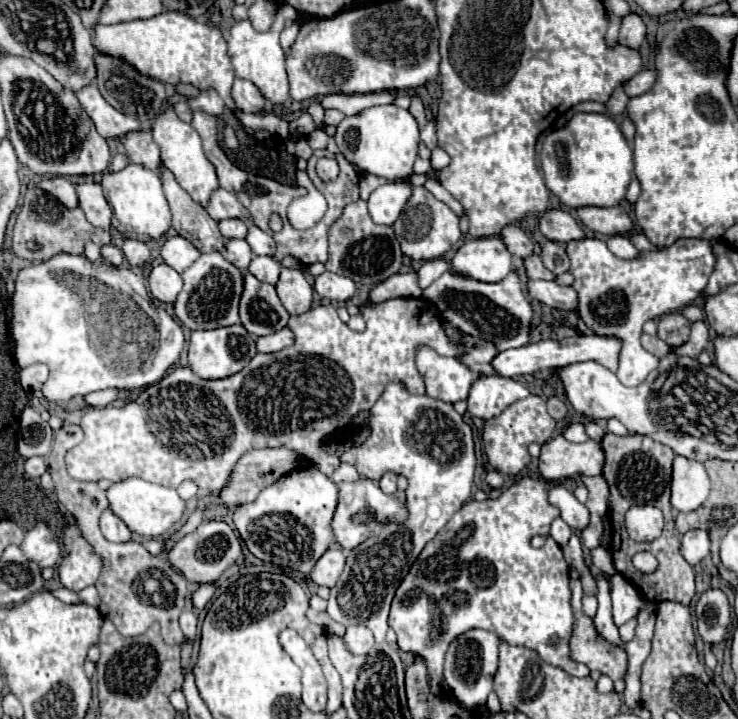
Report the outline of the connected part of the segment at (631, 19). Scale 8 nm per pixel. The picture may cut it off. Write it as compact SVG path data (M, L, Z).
M636 12L626 14L622 18L618 42L622 42L624 46L630 46L630 48L638 48L644 42L644 38L646 38L646 24L644 24L644 20Z

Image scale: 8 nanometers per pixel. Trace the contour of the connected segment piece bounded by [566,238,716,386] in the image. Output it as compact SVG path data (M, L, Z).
M596 238L568 242L566 252L572 262L570 272L574 276L574 290L578 292L578 316L590 330L594 330L594 334L624 340L616 376L626 386L638 386L654 368L658 368L658 358L640 346L642 326L646 320L676 312L700 296L716 262L710 242L680 238L666 250L642 252L638 262L616 258L606 242Z

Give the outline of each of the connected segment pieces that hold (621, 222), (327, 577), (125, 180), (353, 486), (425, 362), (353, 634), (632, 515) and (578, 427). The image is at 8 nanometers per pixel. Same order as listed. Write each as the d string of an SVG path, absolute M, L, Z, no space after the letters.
M612 206L612 208L578 208L578 218L584 226L588 226L594 232L616 236L616 234L630 234L634 230L634 222L624 210L624 206Z
M328 548L324 552L324 556L312 568L310 580L318 586L332 588L338 582L342 570L344 570L344 562L346 562L346 556L340 548Z
M130 164L120 172L106 172L102 176L102 188L106 202L114 212L112 226L120 230L126 238L148 242L162 238L170 230L170 206L164 196L158 174L146 170L144 166Z
M360 478L356 482L340 482L338 484L338 506L336 506L336 512L334 512L334 518L332 518L332 532L334 532L336 542L344 550L354 550L360 542L364 542L366 538L372 536L378 520L396 518L400 514L402 514L402 520L404 520L406 518L404 504L400 504L394 496L386 496L378 488L378 482L366 480L366 478Z
M418 346L414 358L416 368L426 384L426 396L434 400L442 400L448 404L466 400L470 384L474 382L474 378L478 378L478 374L470 372L456 358L440 356L428 346Z
M348 626L344 642L354 654L368 654L368 650L374 646L374 636L366 626Z
M634 506L626 514L626 530L638 542L652 542L662 534L664 518L654 506Z
M576 422L576 424L570 424L568 430L564 432L564 438L568 442L586 442L588 436L586 436L586 428L584 424Z

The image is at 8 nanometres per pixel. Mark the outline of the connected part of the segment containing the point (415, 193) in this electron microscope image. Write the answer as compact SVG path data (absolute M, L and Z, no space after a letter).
M414 188L412 190L412 196L406 202L404 210L400 212L398 222L394 222L394 234L396 234L396 238L402 246L402 252L416 262L442 258L462 238L462 232L460 232L460 226L458 226L458 216L444 202L436 200L424 188Z

